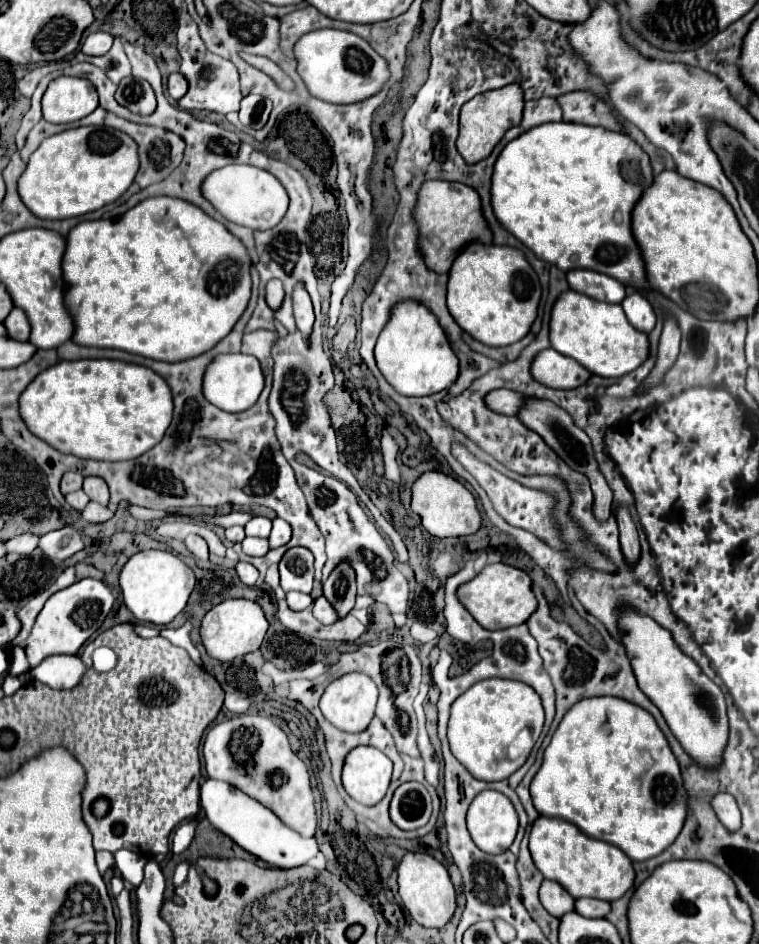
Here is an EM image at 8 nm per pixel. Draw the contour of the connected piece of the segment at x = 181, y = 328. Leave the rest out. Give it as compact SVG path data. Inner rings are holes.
M152 197L152 199L140 201L136 207L126 211L120 219L112 219L112 221L108 221L108 219L82 221L68 233L66 241L68 241L68 245L66 245L66 253L64 253L62 271L64 271L66 285L68 285L66 303L68 303L68 309L72 311L74 323L76 323L76 331L74 331L72 339L78 345L112 347L112 349L122 349L122 351L128 351L128 353L138 353L142 357L168 361L168 363L184 361L184 359L198 357L198 355L210 351L218 341L222 341L232 331L232 327L236 325L236 321L242 317L242 313L248 307L250 293L252 293L252 279L250 279L252 259L250 259L246 247L222 223L218 223L212 217L208 217L200 207L196 207L196 205L192 205L192 203L188 203L184 199Z

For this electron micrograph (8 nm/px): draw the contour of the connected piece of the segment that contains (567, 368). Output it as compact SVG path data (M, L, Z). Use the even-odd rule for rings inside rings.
M544 349L532 363L532 375L546 387L576 389L578 385L584 385L592 373L572 357L566 357L556 349Z

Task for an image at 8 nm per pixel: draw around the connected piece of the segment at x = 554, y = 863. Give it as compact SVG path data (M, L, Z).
M538 817L532 825L532 831L530 831L530 853L532 853L534 865L540 869L544 879L558 881L574 899L594 897L594 899L604 899L604 901L616 901L634 885L632 861L618 847L586 837L576 825L572 825L564 819Z

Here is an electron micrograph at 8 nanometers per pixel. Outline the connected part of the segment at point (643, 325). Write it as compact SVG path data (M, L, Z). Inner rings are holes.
M632 293L632 297L626 297L622 303L622 309L628 317L628 321L642 333L650 333L656 325L656 313L646 297L640 293Z

